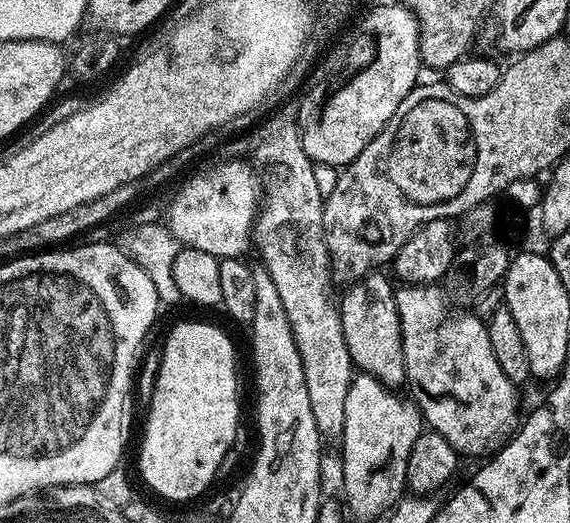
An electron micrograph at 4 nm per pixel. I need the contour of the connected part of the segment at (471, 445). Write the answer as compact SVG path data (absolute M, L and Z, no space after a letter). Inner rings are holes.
M404 283L395 288L395 301L397 314L401 318L405 370L407 384L411 388L409 396L419 407L426 427L441 434L441 438L445 438L445 442L449 442L449 446L453 446L453 450L463 458L479 456L486 448L494 449L500 442L506 441L516 431L521 420L519 396L515 393L518 392L516 384L505 378L493 355L486 323L470 311L451 312L442 290L435 284Z

